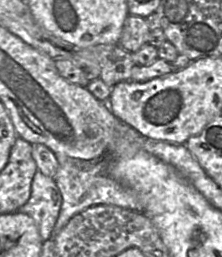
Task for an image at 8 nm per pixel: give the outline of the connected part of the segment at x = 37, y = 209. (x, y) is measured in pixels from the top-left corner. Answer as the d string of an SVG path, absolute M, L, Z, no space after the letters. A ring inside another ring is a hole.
M37 169L32 180L30 198L18 209L18 211L31 216L34 219L41 238L43 241L46 241L53 235L53 229L57 222L61 205L62 195L56 184L55 178L46 176Z

